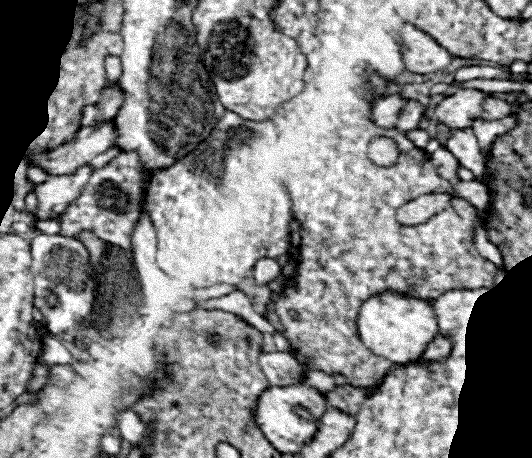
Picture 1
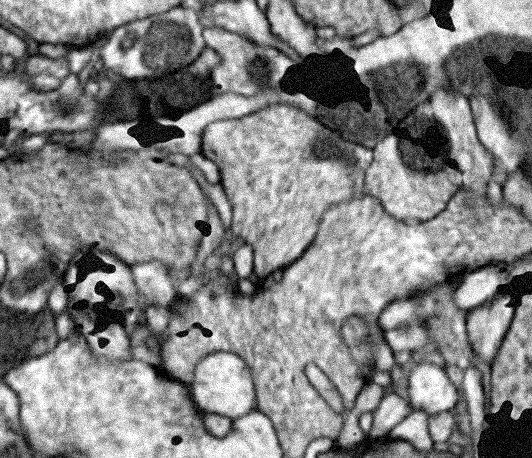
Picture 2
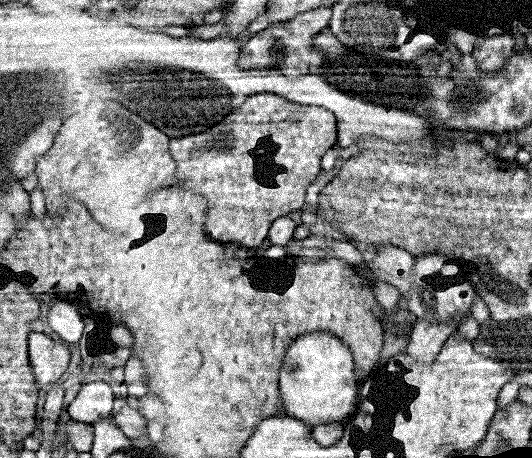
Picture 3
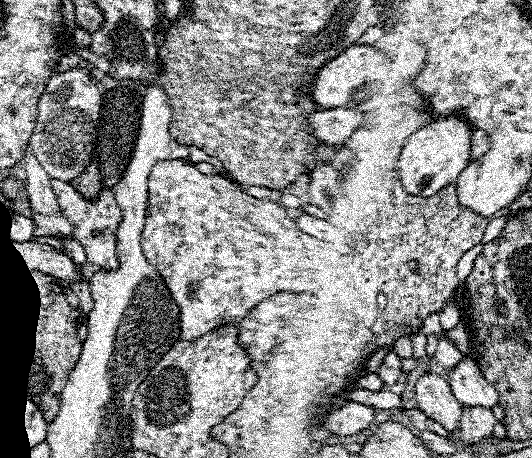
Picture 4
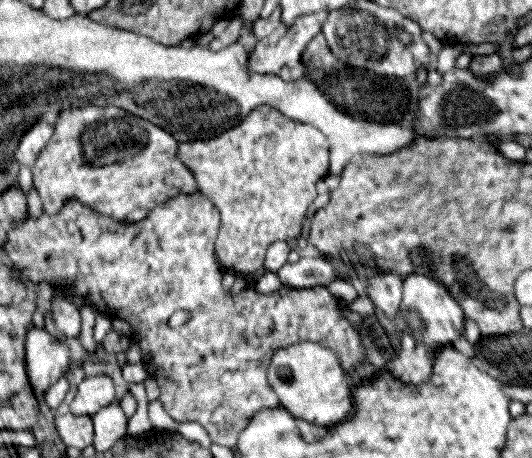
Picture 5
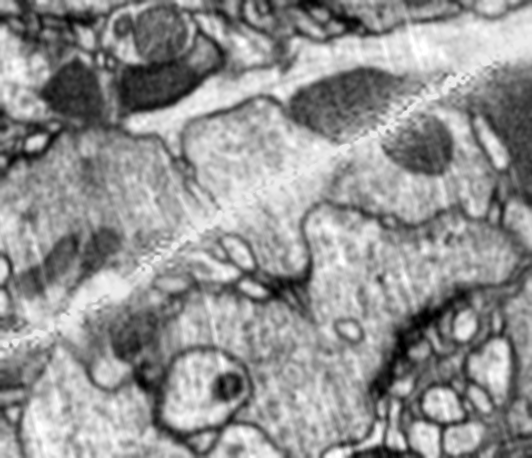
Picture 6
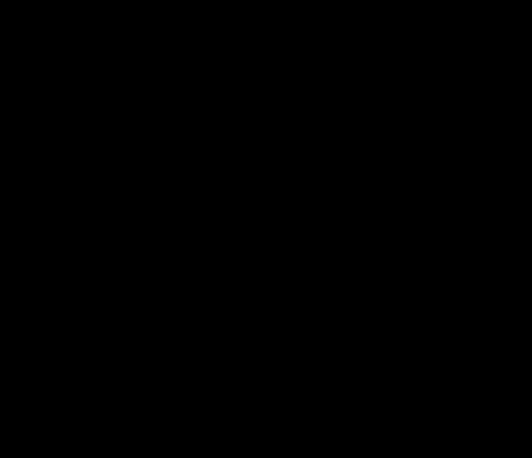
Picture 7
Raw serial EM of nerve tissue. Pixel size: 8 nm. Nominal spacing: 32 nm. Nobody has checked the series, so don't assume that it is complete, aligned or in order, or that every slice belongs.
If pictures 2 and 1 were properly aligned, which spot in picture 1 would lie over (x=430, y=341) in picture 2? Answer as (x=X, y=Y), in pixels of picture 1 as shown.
(x=419, y=100)

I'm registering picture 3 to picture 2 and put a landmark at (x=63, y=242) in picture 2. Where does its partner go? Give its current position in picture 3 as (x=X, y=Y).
(x=470, y=253)

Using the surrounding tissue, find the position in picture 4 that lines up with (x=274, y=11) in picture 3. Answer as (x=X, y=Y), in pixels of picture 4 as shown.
(x=65, y=239)

